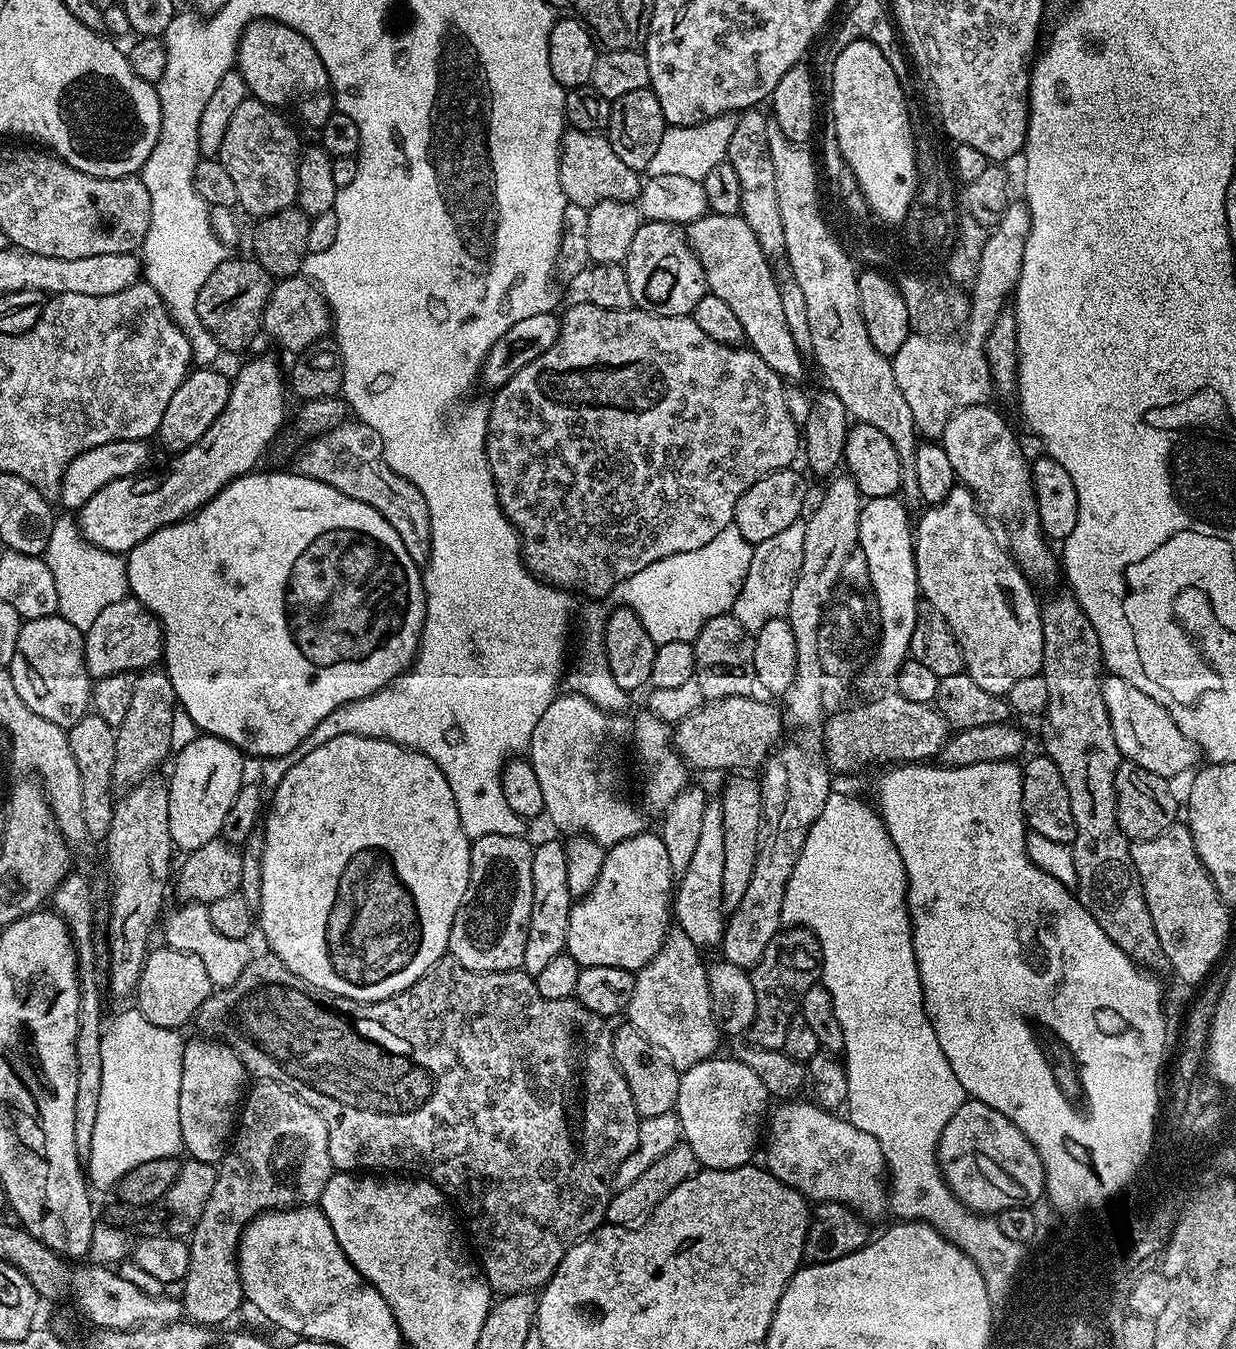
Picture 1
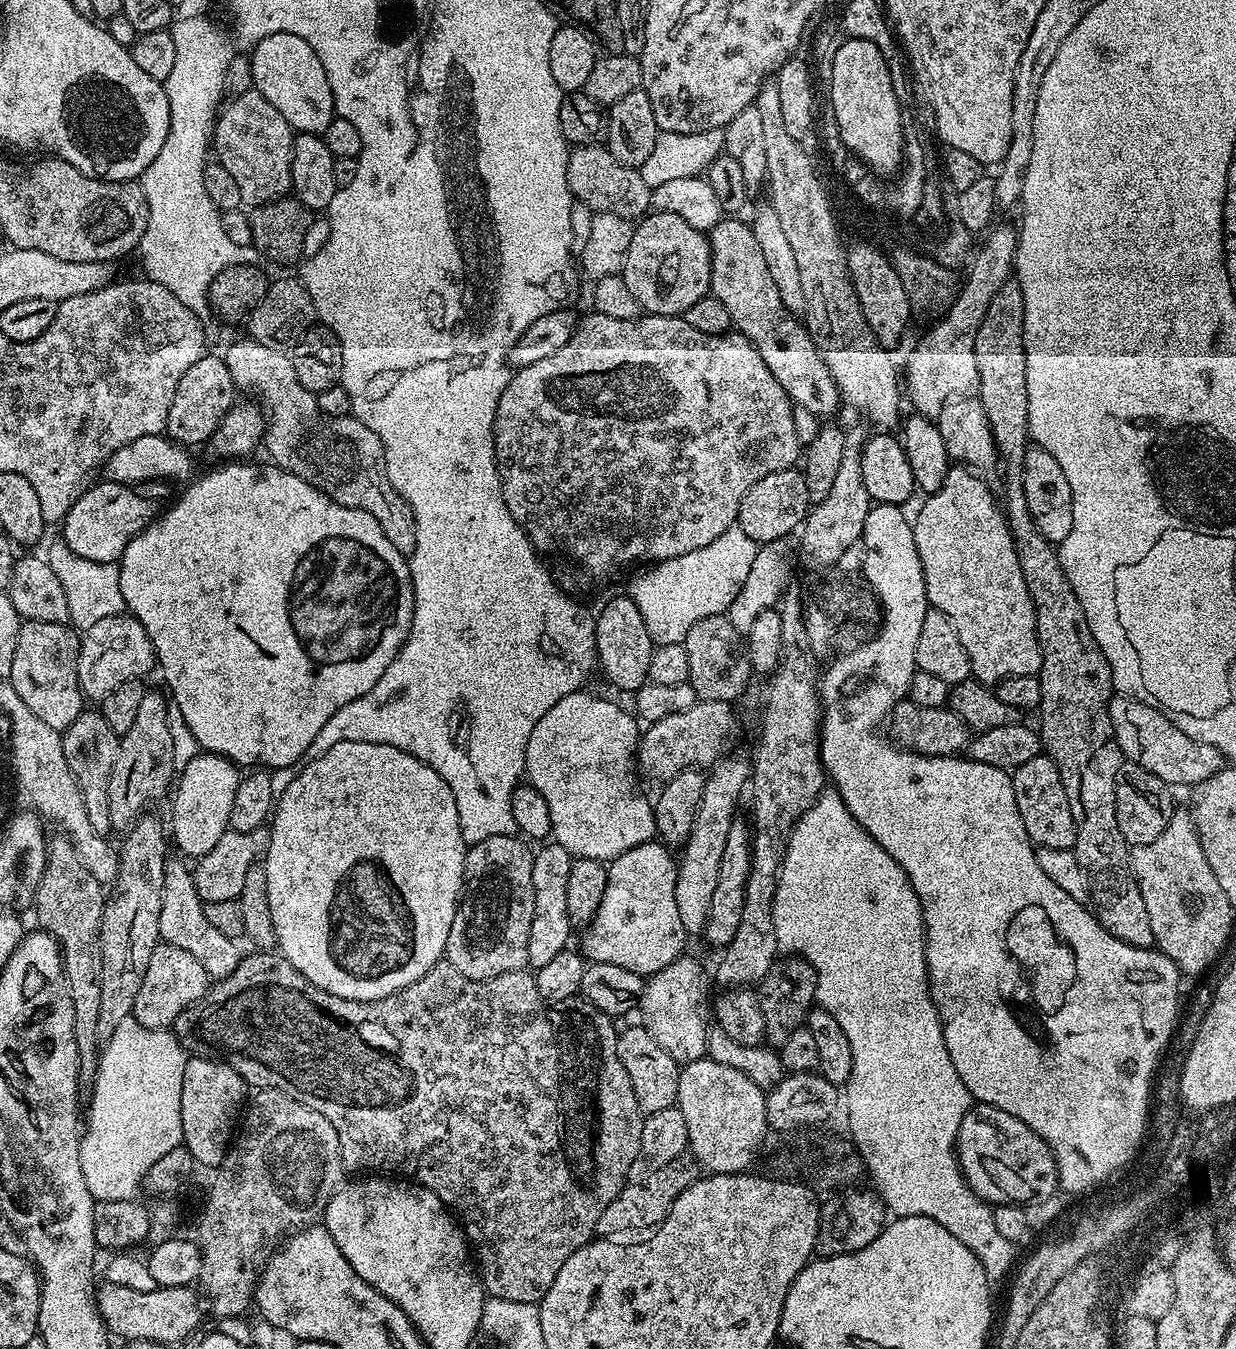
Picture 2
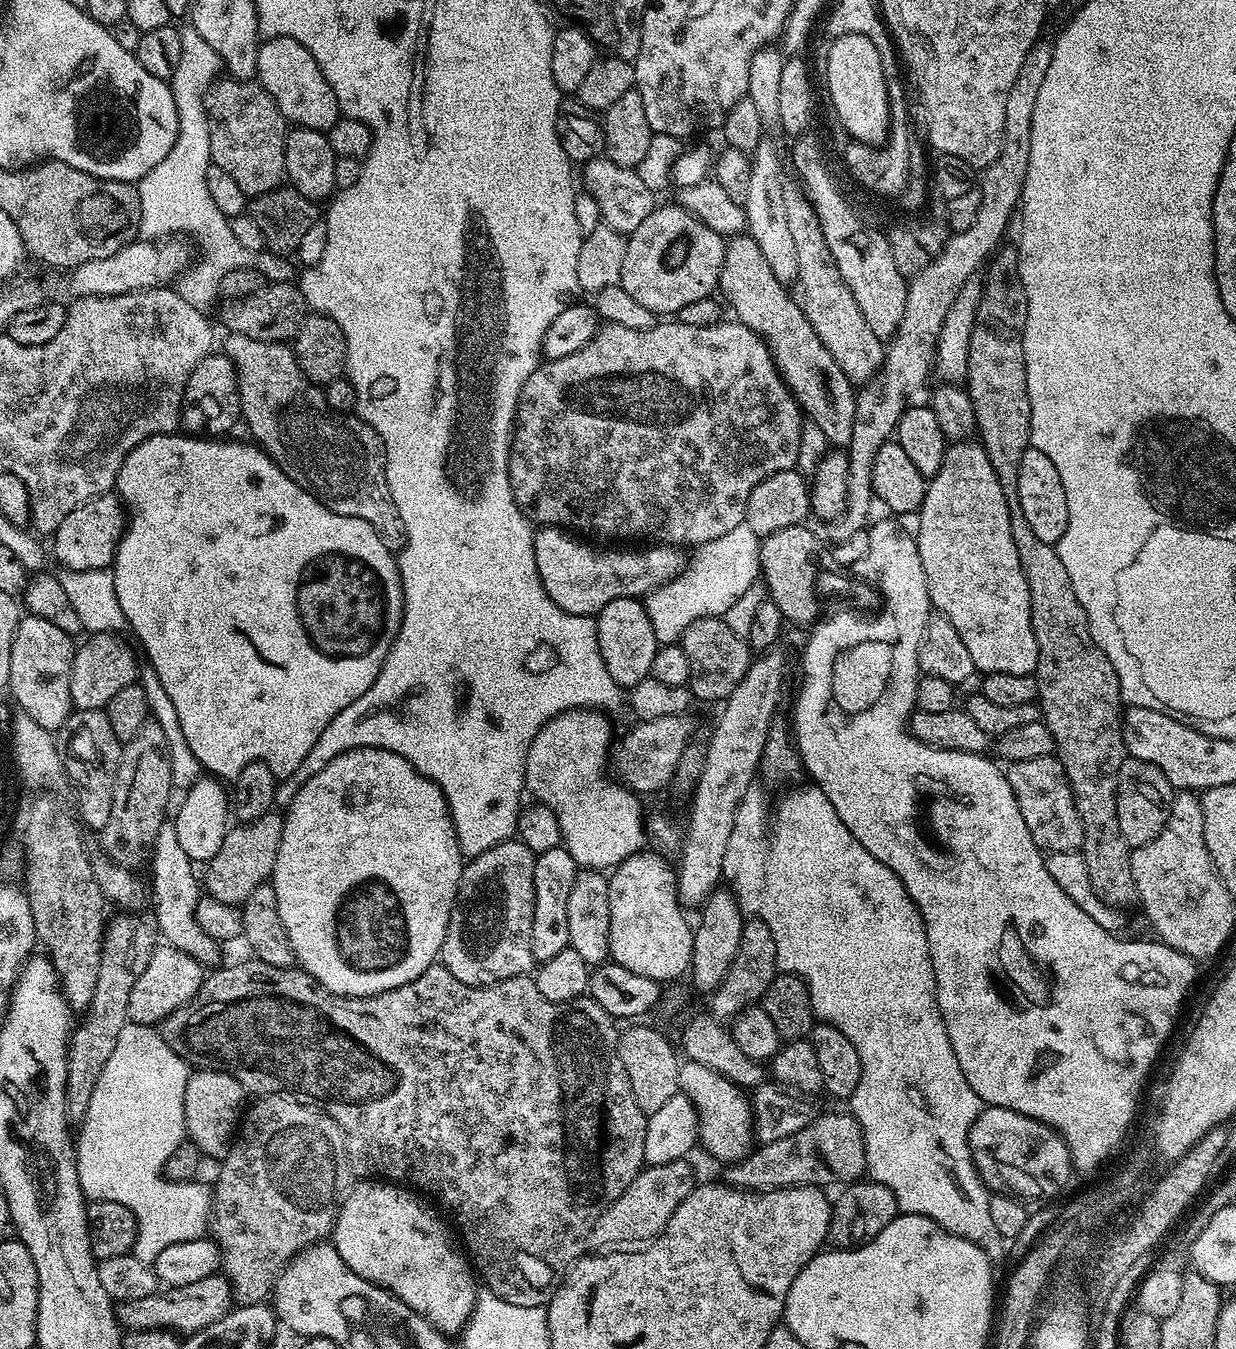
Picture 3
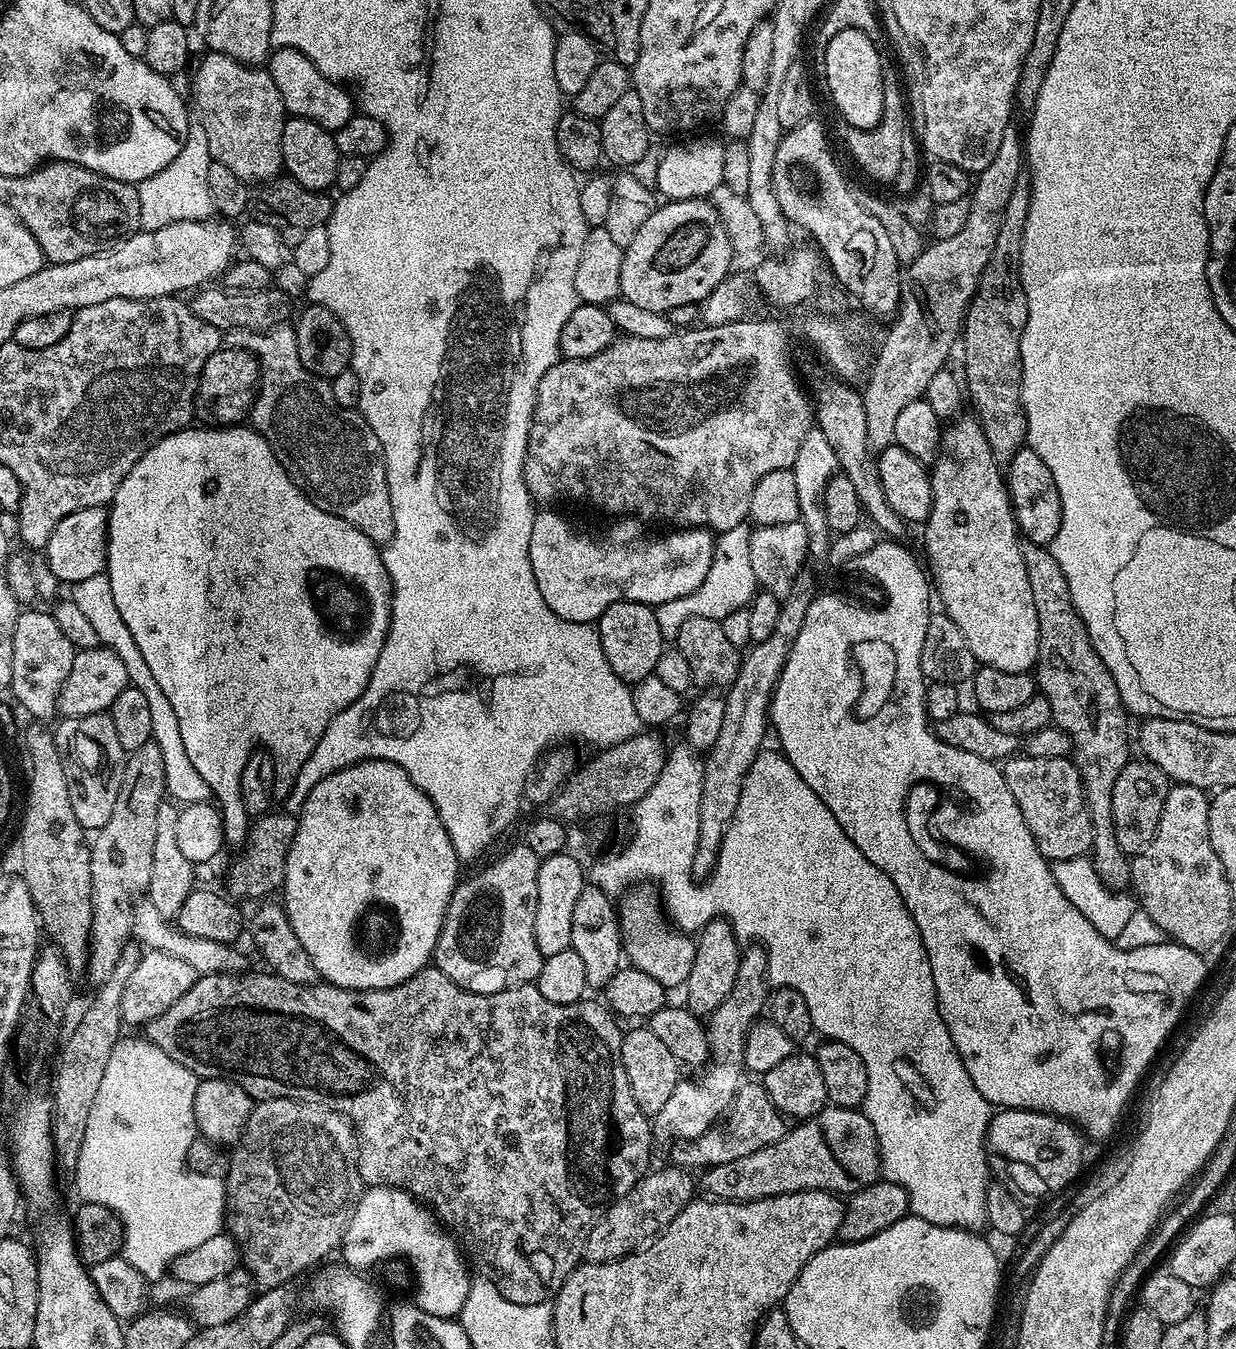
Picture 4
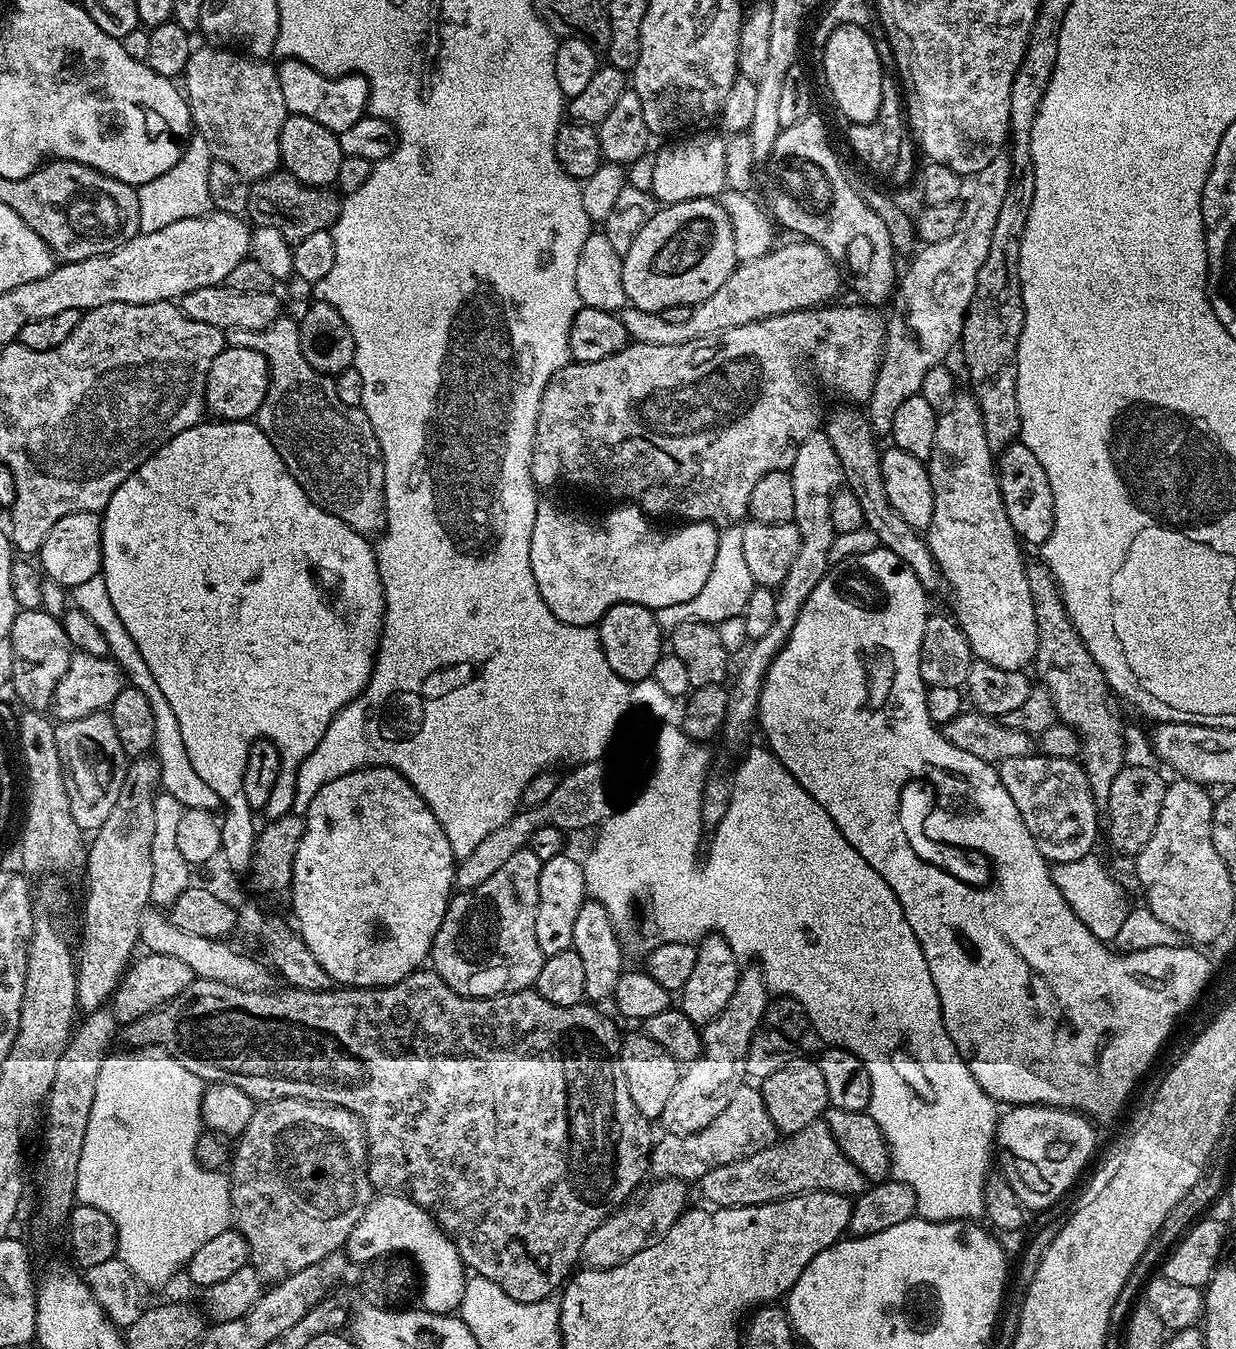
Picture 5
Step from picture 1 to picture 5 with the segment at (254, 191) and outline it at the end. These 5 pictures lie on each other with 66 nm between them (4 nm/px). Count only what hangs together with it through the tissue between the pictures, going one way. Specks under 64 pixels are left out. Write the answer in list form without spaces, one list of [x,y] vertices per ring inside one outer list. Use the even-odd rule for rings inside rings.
[[[221,46],[197,47],[182,73],[182,91],[188,101],[195,135],[206,138],[213,160],[221,160],[249,182],[263,180],[281,167],[280,135],[289,110],[278,86],[278,74],[267,59],[255,59],[236,50]]]

